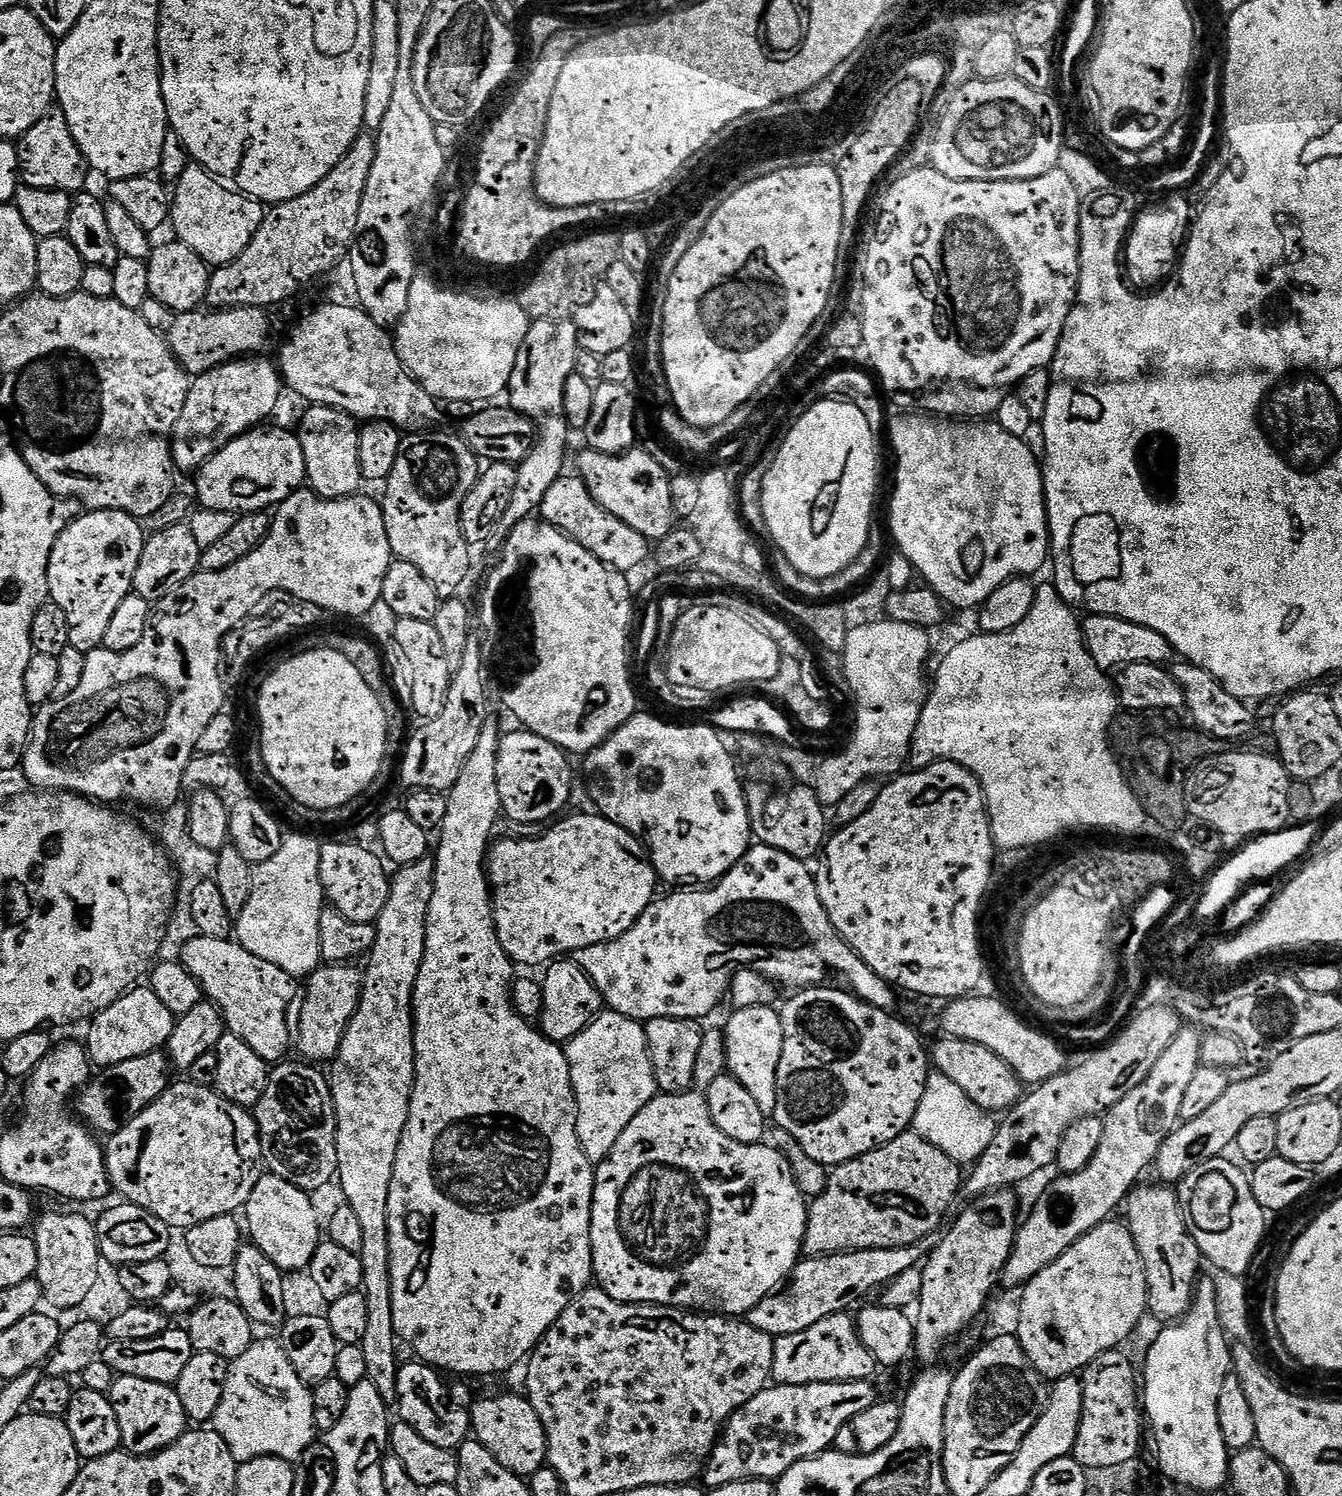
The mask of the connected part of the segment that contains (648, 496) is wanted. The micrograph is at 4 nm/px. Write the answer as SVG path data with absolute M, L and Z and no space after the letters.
M584 450L578 475L607 512L626 522L626 526L634 526L649 542L655 542L670 534L674 527L670 473L650 453L636 451L611 456Z

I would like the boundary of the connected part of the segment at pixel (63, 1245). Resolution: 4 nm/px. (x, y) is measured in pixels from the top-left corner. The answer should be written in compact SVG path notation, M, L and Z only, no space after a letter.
M48 1212L37 1219L33 1240L38 1247L38 1270L35 1279L43 1290L43 1301L58 1310L76 1310L87 1297L98 1277L102 1259L96 1225L80 1214Z

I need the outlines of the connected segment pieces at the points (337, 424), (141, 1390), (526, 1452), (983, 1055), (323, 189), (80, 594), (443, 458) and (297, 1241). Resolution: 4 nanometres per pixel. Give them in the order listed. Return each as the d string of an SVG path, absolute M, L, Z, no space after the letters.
M314 404L305 409L298 435L302 442L302 454L306 458L307 483L311 491L328 500L357 495L361 491L360 484L362 485L358 462L361 425L355 416L347 416L342 410L325 404Z
M117 1376L112 1389L106 1395L114 1406L114 1414L118 1414L118 1430L122 1430L120 1442L123 1451L134 1456L152 1456L163 1448L169 1448L171 1444L178 1442L178 1438L189 1427L188 1415L182 1410L182 1402L175 1387L146 1382L146 1378Z
M523 1395L520 1396L488 1396L476 1405L471 1405L472 1432L506 1470L510 1470L521 1478L531 1478L540 1468L548 1463L548 1443L542 1426L542 1418L534 1410L534 1406Z
M944 1036L936 1045L931 1045L930 1060L935 1071L946 1074L950 1082L955 1082L978 1107L989 1114L1007 1113L1022 1098L1022 1081L1016 1072L994 1050L986 1050L986 1046L978 1046L978 1042L966 1042L962 1038Z
M362 134L354 143L352 149L349 150L342 158L342 162L338 162L338 166L334 166L334 170L330 170L330 174L326 174L326 178L322 178L322 182L318 182L318 186L314 186L306 194L302 194L298 198L290 198L281 204L273 204L264 213L264 221L258 226L258 230L254 234L254 238L250 238L250 246L246 246L246 250L242 250L242 254L238 254L238 258L234 258L228 264L222 264L211 269L208 277L208 289L206 290L206 298L204 304L209 309L219 310L222 308L262 308L271 309L271 304L280 304L283 300L288 300L303 284L308 284L311 280L316 280L319 276L327 277L329 273L335 269L341 260L349 255L349 249L352 241L355 240L355 227L358 224L358 210L362 205L363 192L366 190L367 179L371 176L371 167L374 166L374 154L376 153L376 141L371 135Z
M88 510L68 524L66 530L62 530L58 542L54 542L54 550L48 563L48 594L50 600L66 614L71 647L87 654L103 645L110 617L113 616L114 610L118 610L122 598L132 592L134 570L138 570L145 539L146 532L141 521L125 512Z
M442 430L409 432L401 439L382 507L393 557L418 566L445 601L461 591L472 568L473 549L460 529L460 511L480 476L482 464L463 435L438 431Z
M264 1174L242 1209L243 1215L248 1215L246 1232L252 1235L249 1236L251 1243L256 1244L258 1250L262 1250L262 1254L266 1254L266 1258L285 1274L303 1273L314 1258L314 1250L318 1250L322 1242L322 1216L320 1220L312 1200L313 1197L298 1186Z

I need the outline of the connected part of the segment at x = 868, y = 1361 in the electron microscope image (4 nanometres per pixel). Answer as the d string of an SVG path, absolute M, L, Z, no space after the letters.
M839 1312L798 1334L777 1336L774 1340L771 1379L777 1384L806 1386L807 1384L841 1384L851 1380L871 1381L878 1372L874 1354L862 1346L855 1319L848 1312Z

